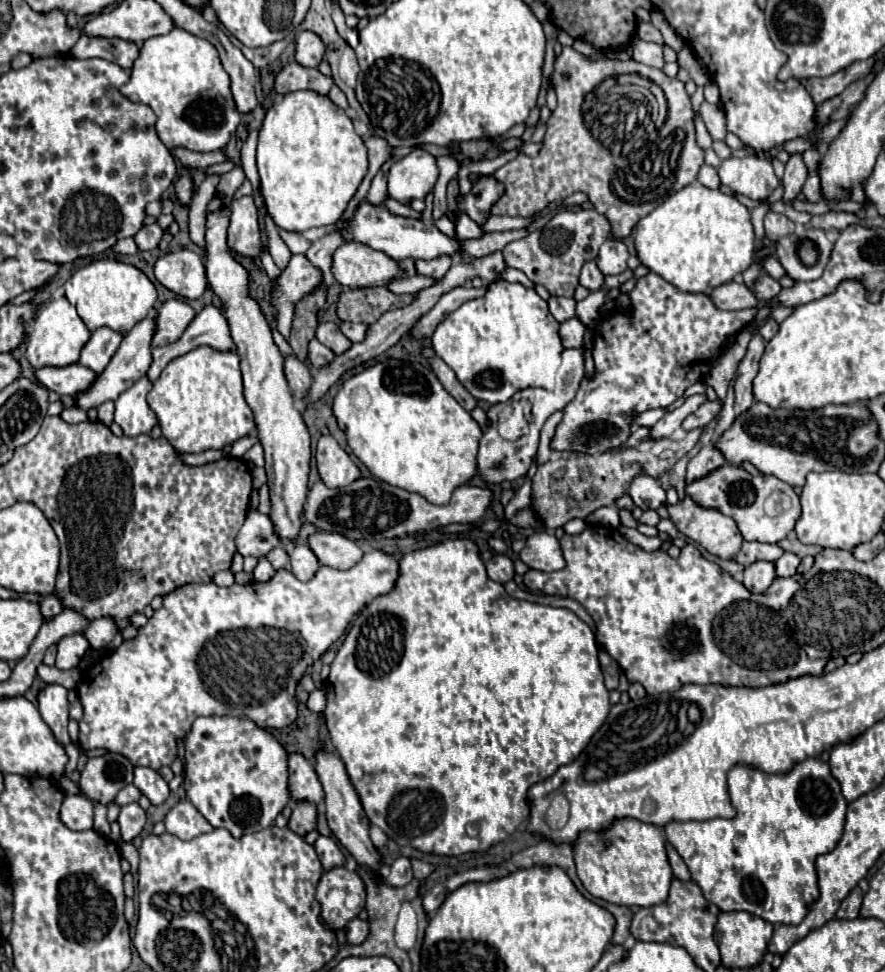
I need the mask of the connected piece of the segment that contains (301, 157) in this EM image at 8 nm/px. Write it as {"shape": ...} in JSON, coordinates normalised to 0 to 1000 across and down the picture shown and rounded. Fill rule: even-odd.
{"shape":[[[336,93],[318,99],[299,117],[290,146],[290,173],[295,181],[295,198],[299,204],[302,218],[308,228],[329,239],[342,239],[354,233],[376,233],[392,208],[399,204],[406,187],[415,179],[415,152],[408,140],[401,136],[399,126],[390,113],[354,93]]]}

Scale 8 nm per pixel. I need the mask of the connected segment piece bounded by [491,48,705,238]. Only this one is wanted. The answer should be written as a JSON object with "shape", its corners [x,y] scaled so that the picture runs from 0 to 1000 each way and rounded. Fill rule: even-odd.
{"shape":[[[636,49],[634,58],[627,62],[623,86],[632,107],[618,123],[614,152],[605,163],[589,158],[557,179],[571,189],[571,202],[557,212],[557,220],[602,222],[625,206],[641,204],[647,198],[661,198],[672,216],[688,224],[693,241],[706,245],[713,241],[715,233],[738,218],[751,204],[788,185],[797,156],[785,148],[781,103],[772,84],[765,80],[756,80],[745,70],[718,62],[684,58],[666,62],[650,49]]]}

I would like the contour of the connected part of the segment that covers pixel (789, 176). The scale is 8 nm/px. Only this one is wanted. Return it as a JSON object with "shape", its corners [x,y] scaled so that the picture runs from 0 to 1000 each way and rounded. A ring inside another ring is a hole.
{"shape":[[[903,156],[894,158],[892,167],[887,169],[887,181],[885,181],[887,200],[885,200],[885,208],[892,208],[892,206],[901,204],[901,200],[905,198],[912,181],[914,181],[914,175],[912,175],[905,158]]]}

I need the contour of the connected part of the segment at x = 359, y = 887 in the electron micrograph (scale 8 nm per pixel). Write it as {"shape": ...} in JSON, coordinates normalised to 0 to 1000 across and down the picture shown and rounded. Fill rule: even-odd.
{"shape":[[[379,893],[363,901],[356,924],[363,930],[360,947],[372,957],[385,957],[410,934],[412,912],[403,897]]]}

